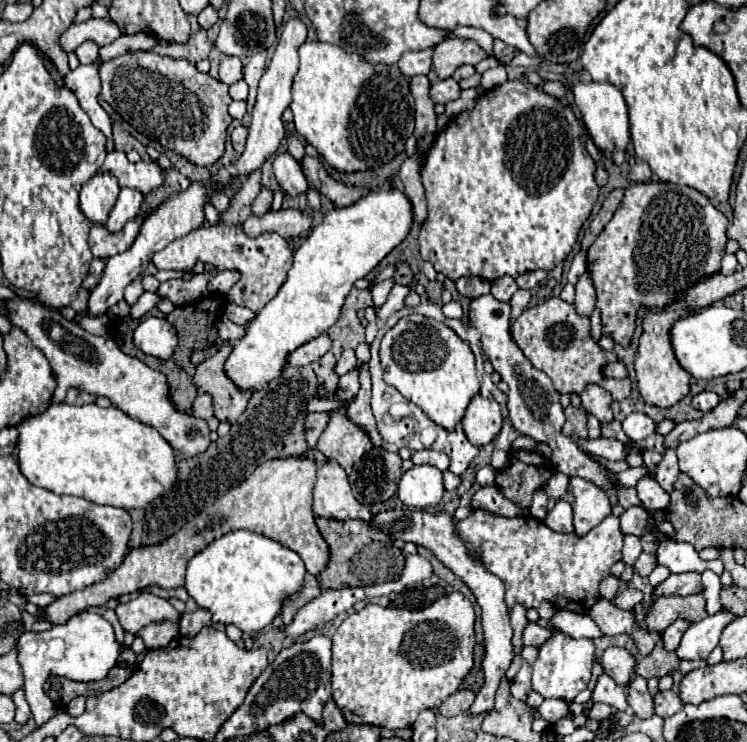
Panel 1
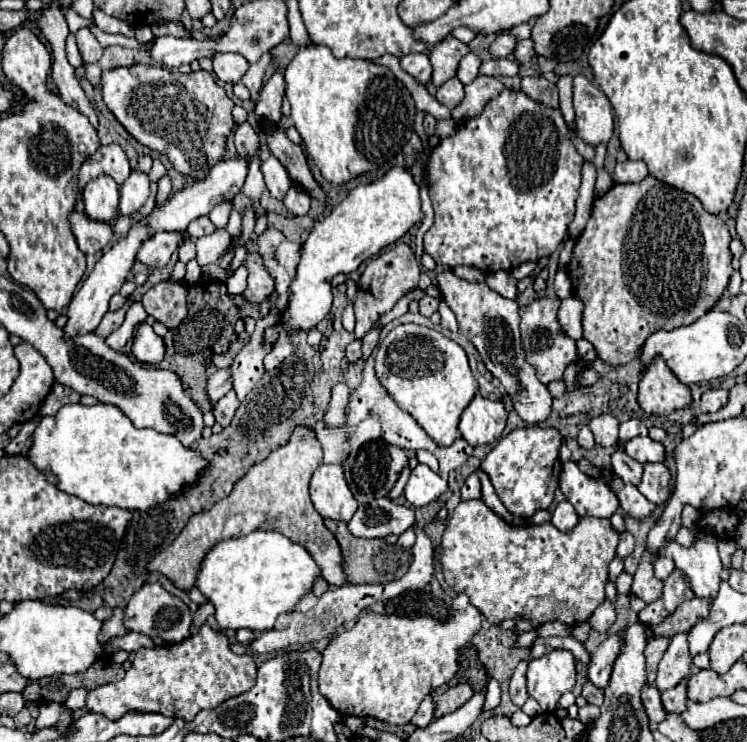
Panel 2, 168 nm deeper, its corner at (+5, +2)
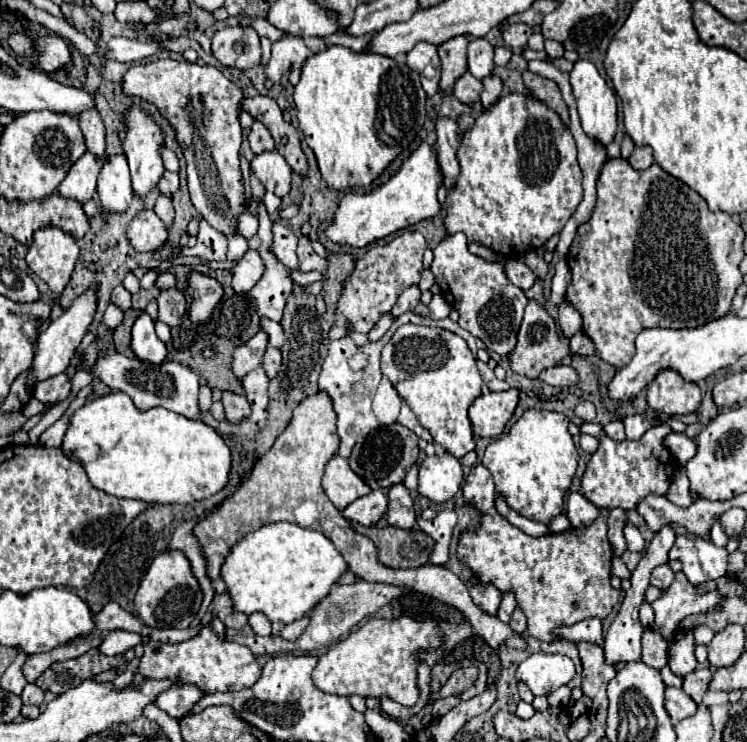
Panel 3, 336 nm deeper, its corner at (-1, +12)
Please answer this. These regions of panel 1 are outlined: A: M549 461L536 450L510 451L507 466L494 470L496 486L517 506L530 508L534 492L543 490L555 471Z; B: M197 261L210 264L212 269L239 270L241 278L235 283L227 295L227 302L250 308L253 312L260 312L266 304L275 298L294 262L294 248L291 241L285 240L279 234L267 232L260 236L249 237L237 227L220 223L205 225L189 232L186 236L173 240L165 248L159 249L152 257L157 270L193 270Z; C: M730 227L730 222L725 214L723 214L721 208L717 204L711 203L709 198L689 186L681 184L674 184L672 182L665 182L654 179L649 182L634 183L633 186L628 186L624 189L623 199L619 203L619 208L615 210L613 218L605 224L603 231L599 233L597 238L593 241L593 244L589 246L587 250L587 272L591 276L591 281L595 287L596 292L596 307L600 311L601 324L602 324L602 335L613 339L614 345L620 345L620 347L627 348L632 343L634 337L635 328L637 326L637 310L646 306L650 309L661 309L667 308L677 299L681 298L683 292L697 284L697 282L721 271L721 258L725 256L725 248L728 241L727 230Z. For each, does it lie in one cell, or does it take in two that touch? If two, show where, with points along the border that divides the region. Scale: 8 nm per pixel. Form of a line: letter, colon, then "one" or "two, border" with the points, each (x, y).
A: one
B: one
C: one

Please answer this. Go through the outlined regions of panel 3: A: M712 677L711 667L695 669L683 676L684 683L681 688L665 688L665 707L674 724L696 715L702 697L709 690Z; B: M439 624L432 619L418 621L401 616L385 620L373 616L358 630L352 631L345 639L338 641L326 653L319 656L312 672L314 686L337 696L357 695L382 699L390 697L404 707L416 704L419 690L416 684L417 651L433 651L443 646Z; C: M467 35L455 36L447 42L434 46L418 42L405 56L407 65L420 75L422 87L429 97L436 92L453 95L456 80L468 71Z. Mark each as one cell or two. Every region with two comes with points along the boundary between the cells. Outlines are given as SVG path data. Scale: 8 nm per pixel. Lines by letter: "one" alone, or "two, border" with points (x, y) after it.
A: two, border (680, 688), (689, 695), (698, 704)
B: one
C: two, border (437, 47), (440, 61), (439, 90)

